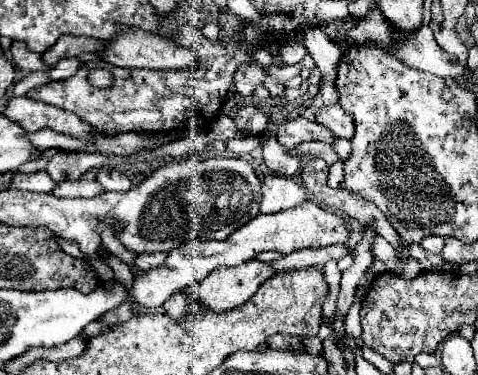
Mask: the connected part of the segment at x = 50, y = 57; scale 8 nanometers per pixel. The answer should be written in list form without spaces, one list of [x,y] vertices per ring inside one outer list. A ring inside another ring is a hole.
[[[63,34],[63,38],[59,38],[59,42],[55,42],[55,46],[51,46],[51,50],[43,52],[43,62],[47,62],[49,66],[55,66],[61,58],[73,58],[79,56],[81,52],[99,52],[105,46],[105,42],[95,40],[95,38],[71,38],[71,34]]]

